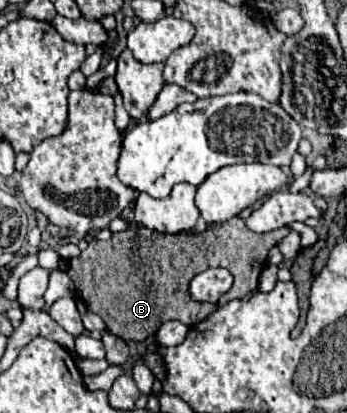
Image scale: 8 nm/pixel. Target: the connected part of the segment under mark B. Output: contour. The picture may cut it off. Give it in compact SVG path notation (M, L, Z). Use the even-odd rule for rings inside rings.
M235 216L235 218L231 218L231 220L227 220L227 222L223 222L223 224L209 224L209 226L203 226L203 228L199 230L199 232L181 232L181 234L165 234L165 236L161 236L161 234L157 234L157 232L153 232L153 230L149 230L149 228L145 228L145 226L137 226L137 224L133 224L133 228L131 228L131 230L125 230L125 232L117 232L117 234L113 234L113 238L111 238L111 240L107 240L107 242L103 242L103 240L99 240L99 242L89 242L89 246L87 246L87 248L85 248L85 250L81 252L81 256L77 256L77 258L71 258L71 260L69 260L69 268L67 268L67 274L69 274L69 278L71 278L71 280L73 280L73 284L75 284L75 290L77 290L77 296L79 296L79 298L81 298L83 302L87 302L87 306L89 306L89 310L91 310L93 314L97 314L97 316L101 316L101 318L103 318L103 322L107 324L107 330L109 330L111 334L115 334L115 336L119 336L119 338L123 338L123 340L135 340L135 342L139 342L139 340L147 340L147 338L151 338L151 336L155 336L155 332L159 330L159 326L161 326L163 322L167 322L167 320L179 320L179 322L183 322L183 324L187 324L187 326L193 326L193 324L197 324L197 322L201 322L201 320L205 320L205 318L207 318L207 316L209 316L209 314L211 314L211 312L213 312L213 310L215 310L217 306L221 306L221 304L227 304L227 302L229 302L229 300L233 300L233 298L245 298L247 294L253 294L253 292L257 290L257 284L259 284L259 282L257 282L257 278L259 278L259 274L261 274L261 270L263 270L263 268L265 268L265 264L267 264L267 252L269 252L269 250L271 250L271 248L273 248L273 246L275 246L275 244L277 244L277 242L279 242L281 238L285 238L285 236L287 236L289 232L291 232L291 228L289 228L289 226L283 226L283 228L277 228L277 230L271 230L271 232L263 232L263 234L257 234L257 232L251 232L251 230L249 230L249 228L245 226L245 220L243 220L243 218L239 218L239 216ZM209 266L221 266L221 268L227 268L227 270L229 270L229 272L233 274L233 278L235 278L235 282L233 282L233 286L231 286L231 290L229 290L229 292L227 292L225 296L221 296L221 298L219 298L219 304L217 304L217 306L215 306L215 304L211 304L208 302L201 303L195 300L191 300L191 298L189 298L189 294L187 294L187 286L189 286L189 282L193 280L193 276L197 276L199 272L203 272L203 270L207 270Z

